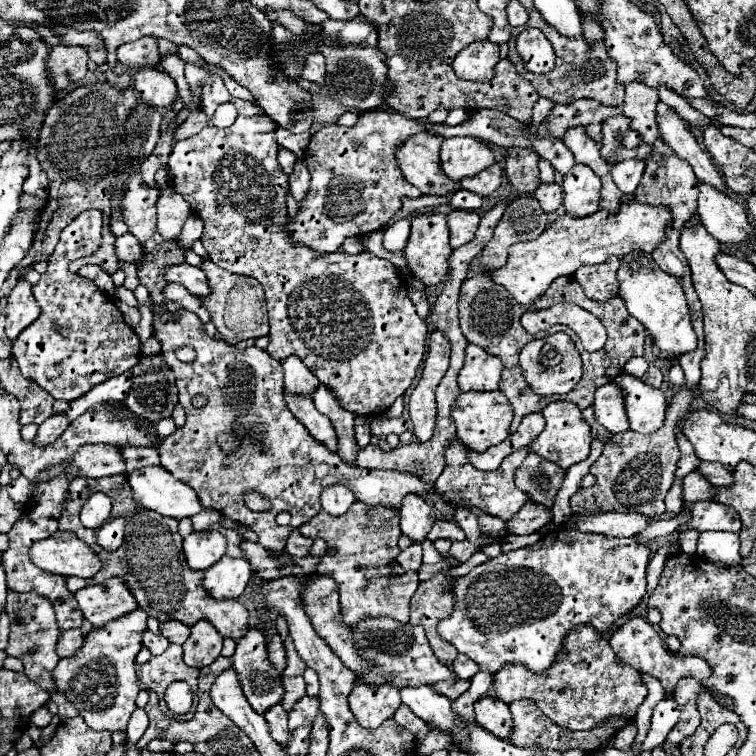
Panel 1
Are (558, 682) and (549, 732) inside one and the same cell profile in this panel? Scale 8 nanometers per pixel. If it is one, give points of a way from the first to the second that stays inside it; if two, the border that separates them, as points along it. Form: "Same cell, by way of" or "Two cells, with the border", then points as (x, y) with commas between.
Two cells, with the border (509, 704), (526, 698), (535, 701), (541, 708), (541, 711), (551, 721), (573, 731), (595, 728), (614, 717), (627, 720), (628, 722)

